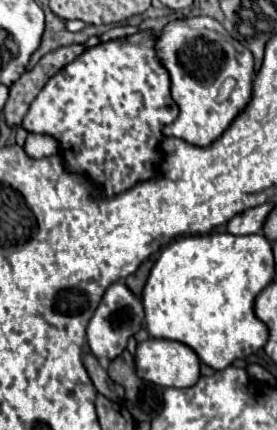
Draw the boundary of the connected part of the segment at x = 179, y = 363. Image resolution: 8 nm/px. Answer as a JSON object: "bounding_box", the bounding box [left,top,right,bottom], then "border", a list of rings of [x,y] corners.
{"bounding_box":[133,341,199,387],"border":[[[141,341],[133,361],[141,379],[161,387],[191,387],[199,379],[199,357],[179,341]]]}

